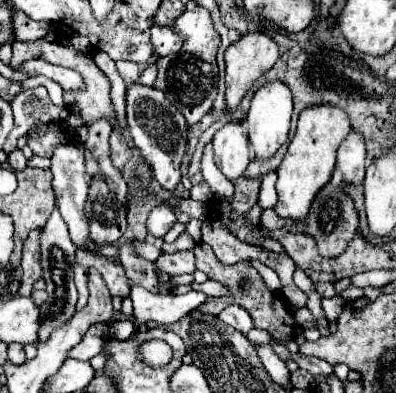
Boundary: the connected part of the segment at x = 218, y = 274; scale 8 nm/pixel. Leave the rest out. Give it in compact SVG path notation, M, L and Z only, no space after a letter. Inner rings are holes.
M197 243L193 251L195 251L195 257L197 257L197 269L205 271L215 281L223 281L229 287L229 291L231 291L231 295L227 295L227 297L219 297L219 299L209 297L209 301L199 307L203 313L219 315L229 303L237 303L237 305L241 305L241 307L245 307L249 311L249 315L251 315L251 319L253 319L257 329L265 329L265 331L269 331L277 339L291 339L293 337L293 333L295 333L295 319L289 313L289 305L287 305L285 297L281 293L271 293L265 287L261 275L251 267L249 261L239 261L235 265L223 265L221 261L217 261L213 249L207 243Z

